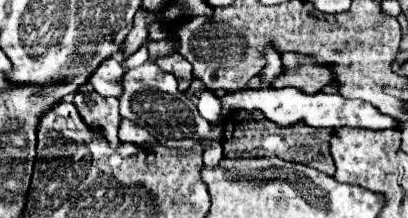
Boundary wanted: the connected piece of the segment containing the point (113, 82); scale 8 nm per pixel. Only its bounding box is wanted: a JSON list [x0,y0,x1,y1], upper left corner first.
[89,58,125,98]

